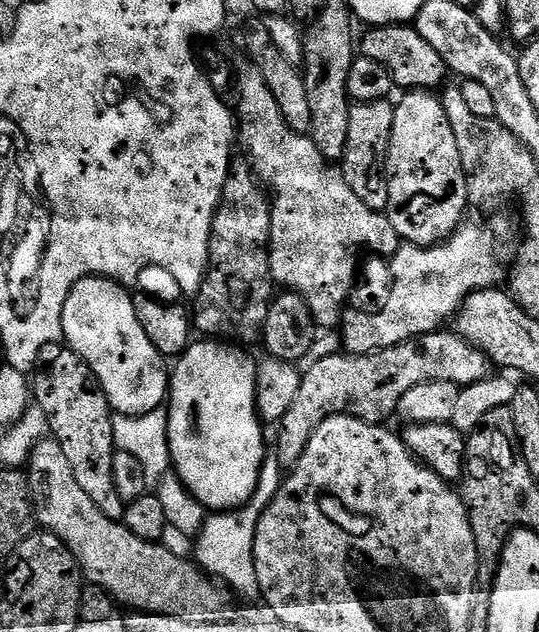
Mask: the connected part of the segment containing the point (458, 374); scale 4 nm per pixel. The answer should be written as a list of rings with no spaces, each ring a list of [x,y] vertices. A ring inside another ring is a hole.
[[[453,330],[429,332],[363,356],[319,356],[314,362],[310,369],[302,372],[300,392],[276,428],[276,459],[282,466],[293,466],[298,461],[316,426],[329,416],[355,416],[370,424],[382,424],[390,415],[395,415],[398,403],[412,386],[433,380],[447,380],[465,386],[485,380],[492,372],[492,365],[484,353]]]

